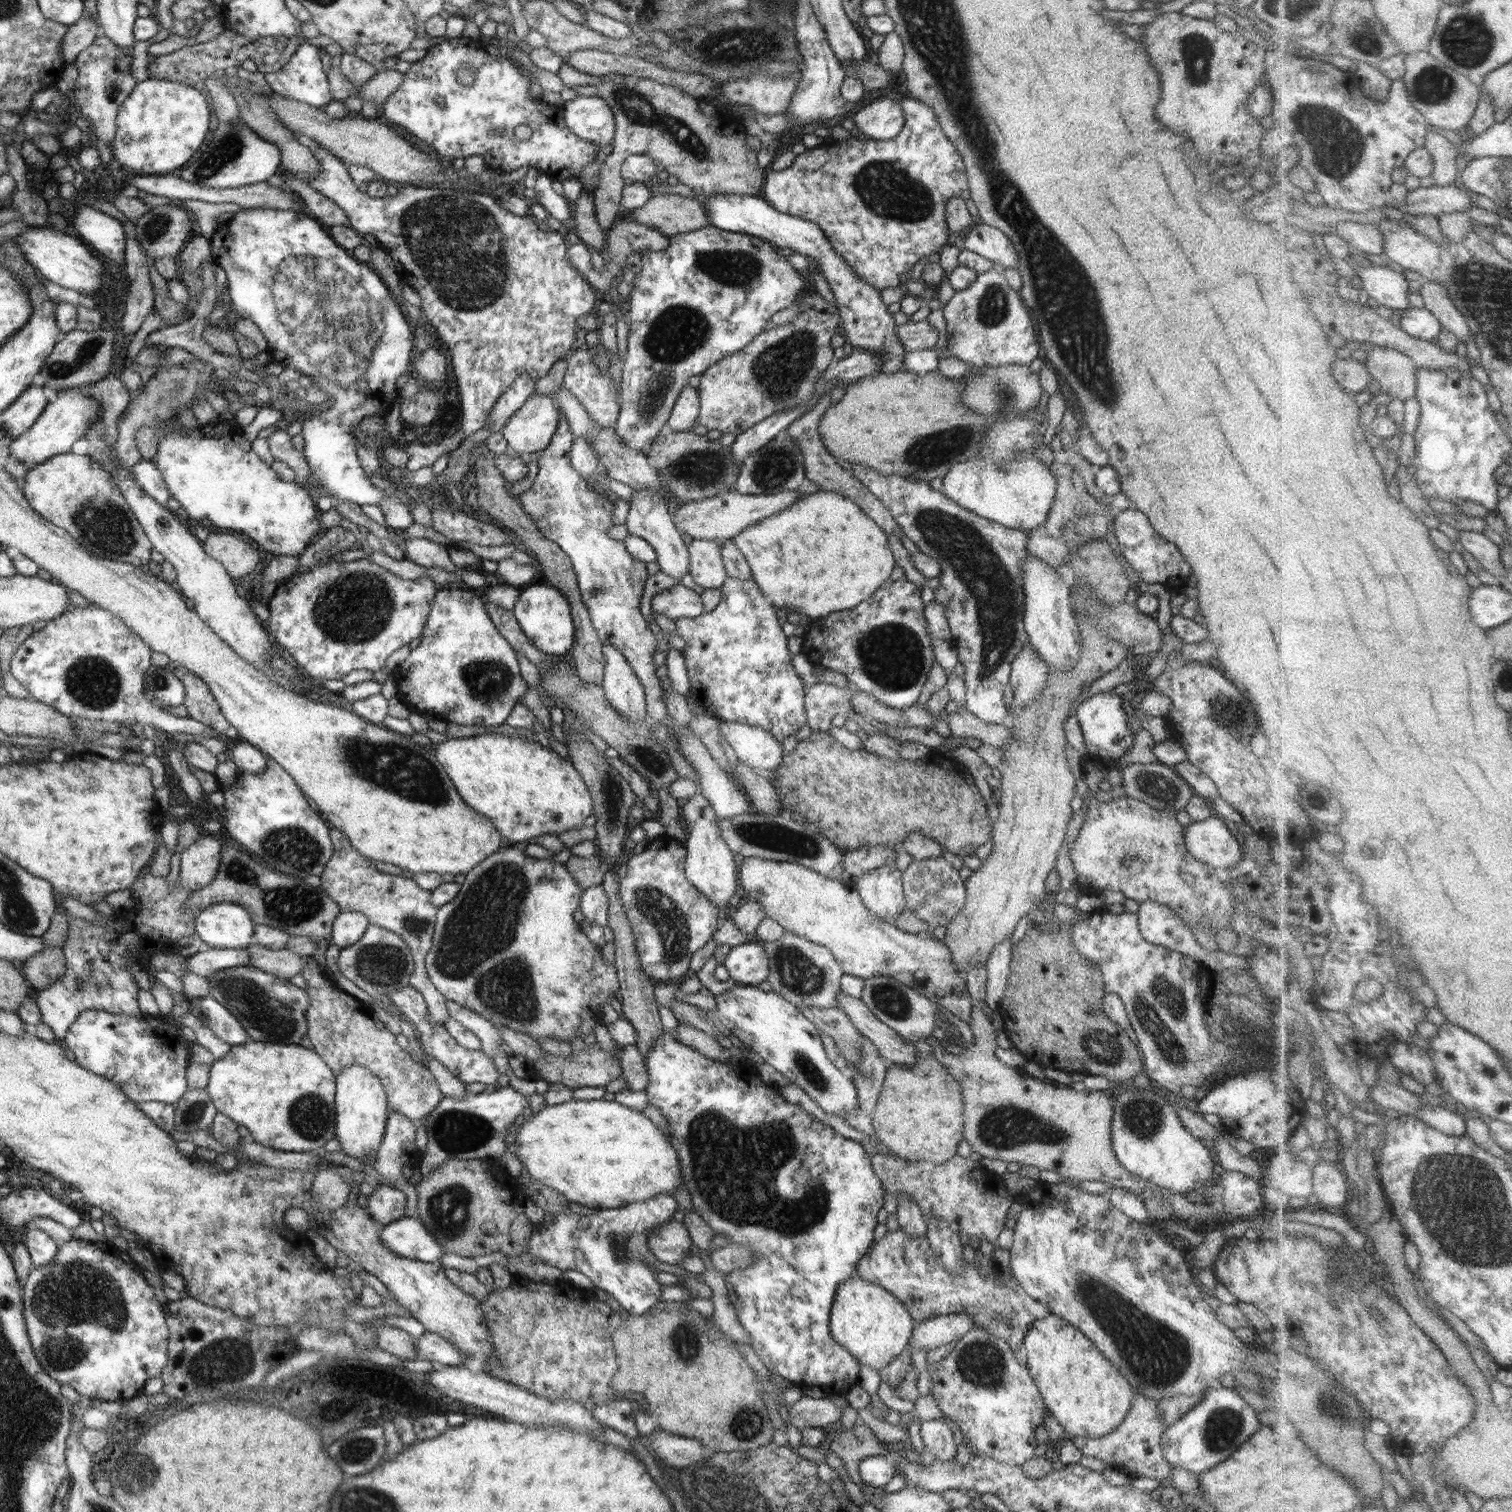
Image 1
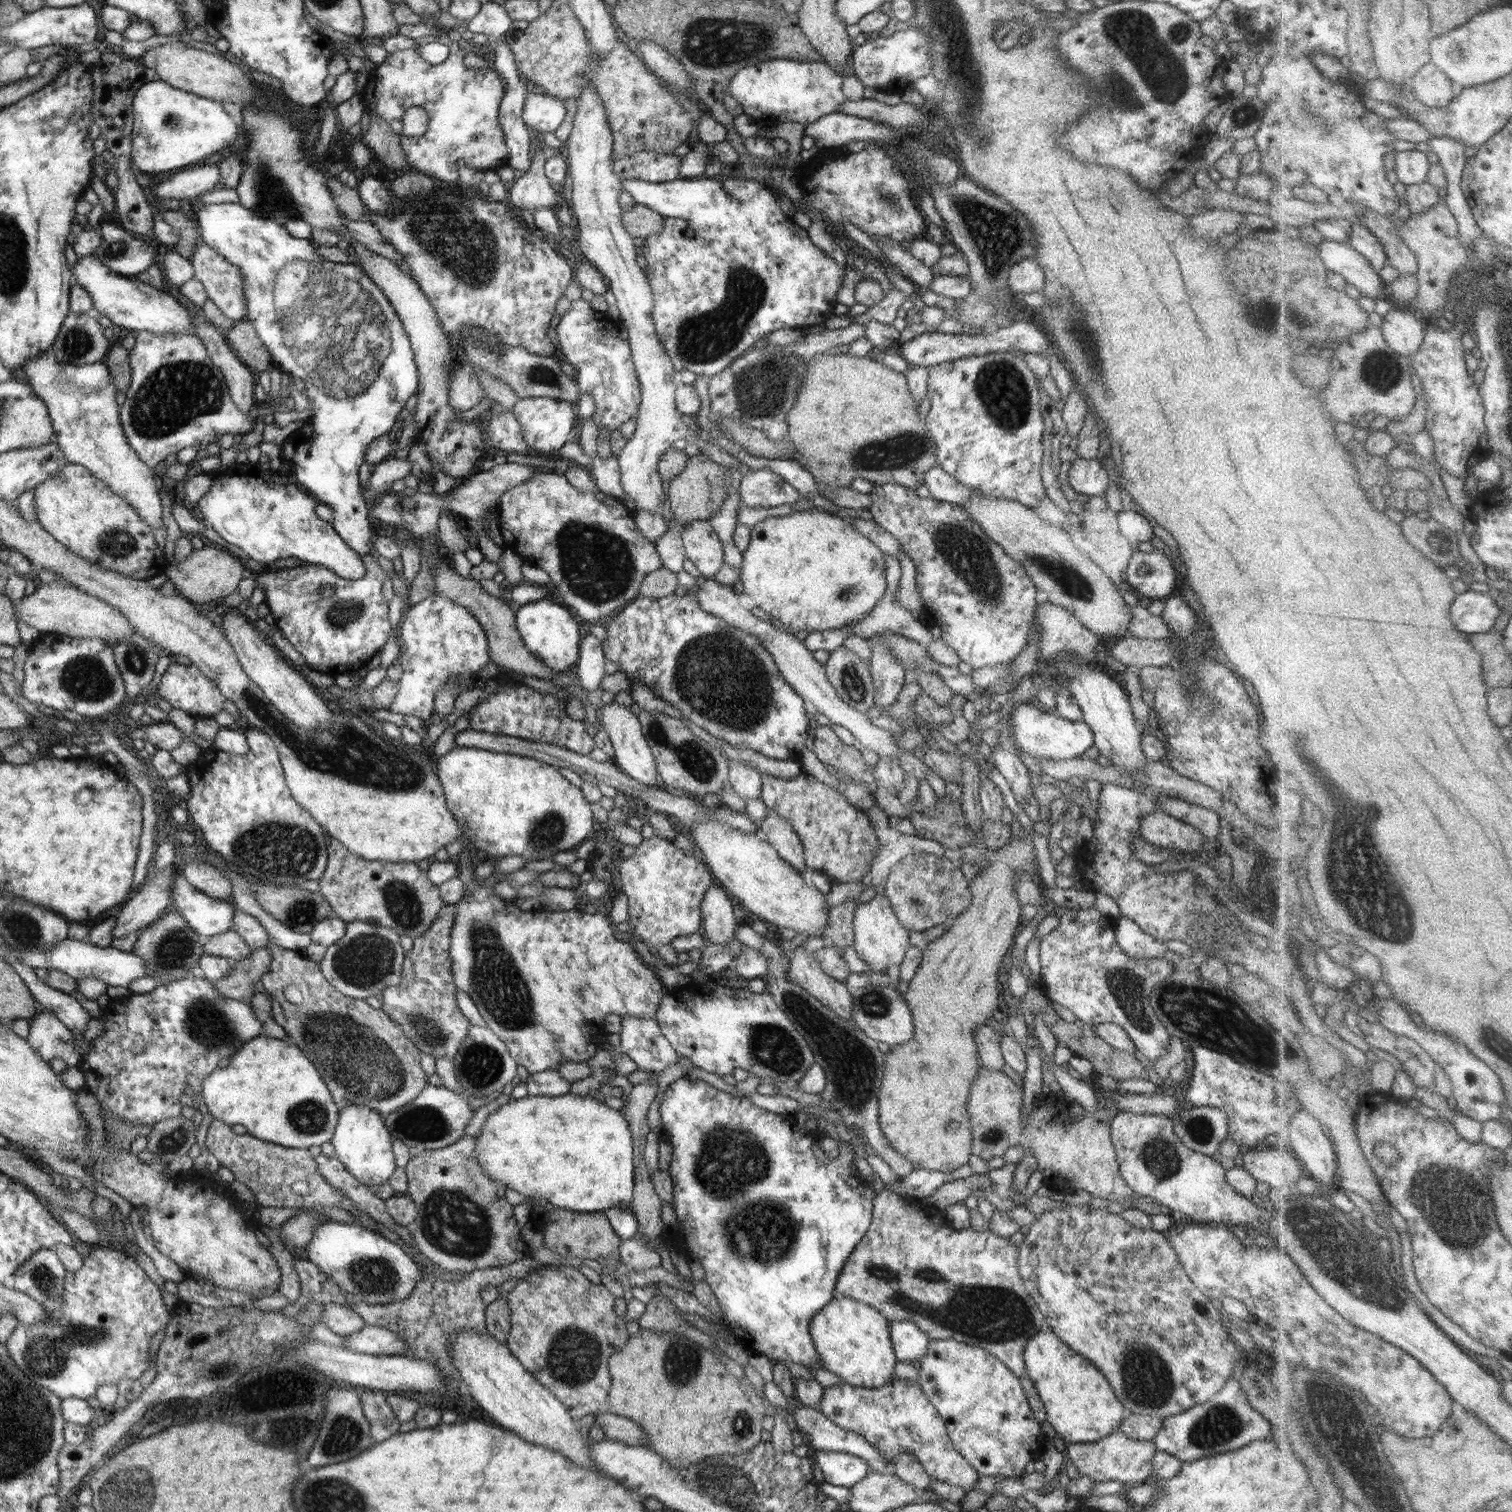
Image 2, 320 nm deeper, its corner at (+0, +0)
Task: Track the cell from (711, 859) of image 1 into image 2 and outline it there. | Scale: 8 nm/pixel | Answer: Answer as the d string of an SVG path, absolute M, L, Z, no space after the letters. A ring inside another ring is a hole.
M712 885L706 891L701 904L701 933L712 945L726 947L734 941L738 921L734 918L733 897L720 885Z

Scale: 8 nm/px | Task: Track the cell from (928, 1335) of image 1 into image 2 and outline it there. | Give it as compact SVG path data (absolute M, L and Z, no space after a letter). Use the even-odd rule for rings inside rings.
M890 1321L889 1335L898 1361L920 1360L926 1354L931 1337L922 1332L912 1321Z

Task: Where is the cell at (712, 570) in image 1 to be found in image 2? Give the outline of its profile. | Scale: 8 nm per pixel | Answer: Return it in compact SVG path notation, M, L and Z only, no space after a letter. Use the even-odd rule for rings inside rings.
M692 521L681 533L686 558L692 560L700 571L701 579L714 579L724 566L722 541L710 521Z

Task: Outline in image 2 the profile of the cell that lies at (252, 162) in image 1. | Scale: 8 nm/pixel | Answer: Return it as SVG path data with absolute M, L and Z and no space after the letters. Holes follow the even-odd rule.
M214 165L191 167L190 170L180 171L174 174L166 182L152 182L148 186L148 197L150 195L162 199L196 198L214 188L219 188L221 171Z

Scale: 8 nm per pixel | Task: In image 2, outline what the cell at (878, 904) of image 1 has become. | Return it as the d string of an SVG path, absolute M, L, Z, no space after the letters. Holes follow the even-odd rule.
M876 895L866 903L856 907L853 920L854 946L862 961L868 963L868 973L880 973L881 970L891 966L900 966L903 962L906 950L911 946L909 931L900 925L890 900L886 895Z

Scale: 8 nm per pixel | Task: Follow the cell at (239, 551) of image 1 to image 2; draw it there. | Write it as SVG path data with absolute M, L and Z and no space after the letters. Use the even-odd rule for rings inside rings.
M218 545L204 546L202 549L193 549L185 560L172 562L167 567L166 577L175 585L179 594L201 607L207 607L234 593L238 582L244 578L244 564L237 556Z

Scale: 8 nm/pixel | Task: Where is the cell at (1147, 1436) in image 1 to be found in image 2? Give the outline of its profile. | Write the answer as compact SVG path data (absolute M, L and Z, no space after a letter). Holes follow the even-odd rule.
M1116 1430L1113 1434L1090 1443L1070 1443L1066 1446L1068 1461L1076 1467L1079 1477L1086 1476L1095 1482L1117 1482L1134 1484L1151 1481L1153 1476L1152 1456L1156 1446L1152 1441L1132 1440L1122 1431Z

